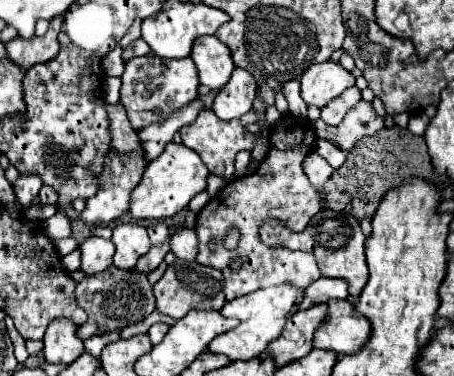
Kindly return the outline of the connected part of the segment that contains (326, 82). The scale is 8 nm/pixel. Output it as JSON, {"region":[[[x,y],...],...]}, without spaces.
{"region":[[[332,60],[314,64],[302,74],[302,98],[318,108],[338,98],[350,86],[354,86],[354,76]]]}

